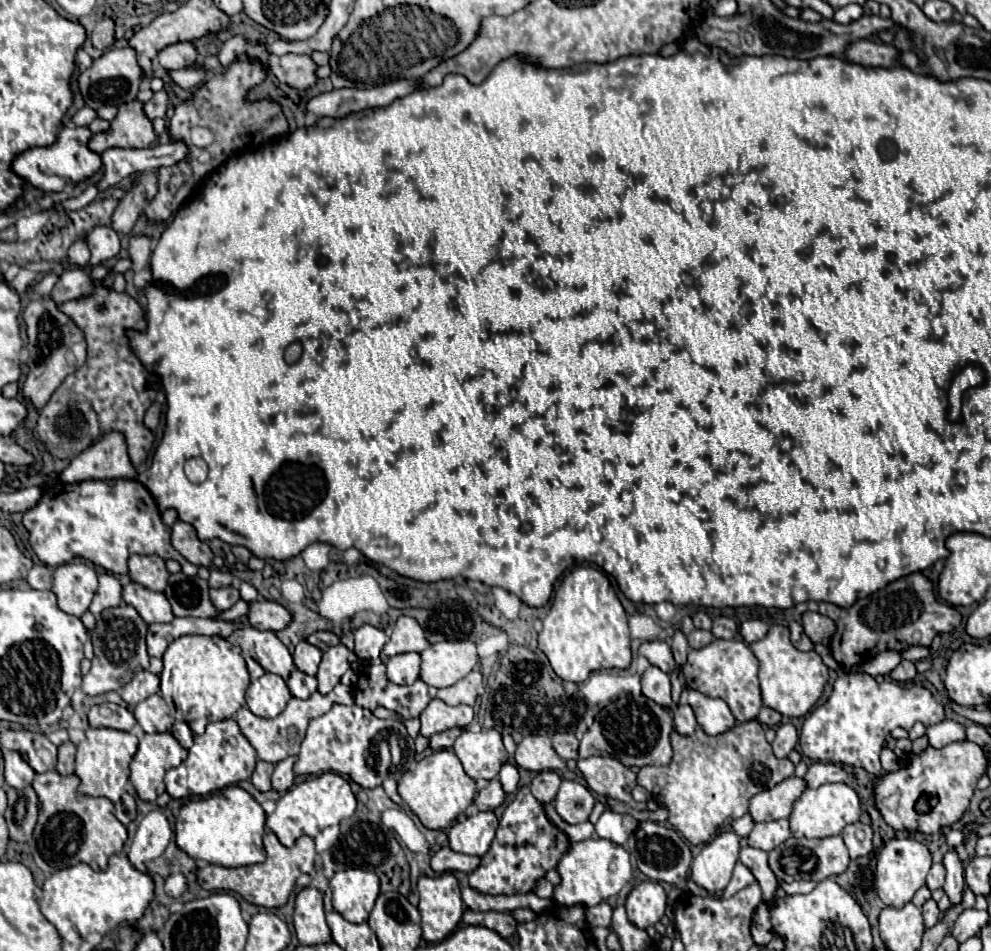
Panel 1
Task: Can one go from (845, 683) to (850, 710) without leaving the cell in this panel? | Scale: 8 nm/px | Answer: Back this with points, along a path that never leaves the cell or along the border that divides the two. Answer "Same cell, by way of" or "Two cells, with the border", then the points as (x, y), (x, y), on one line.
Same cell, by way of (840, 697)

